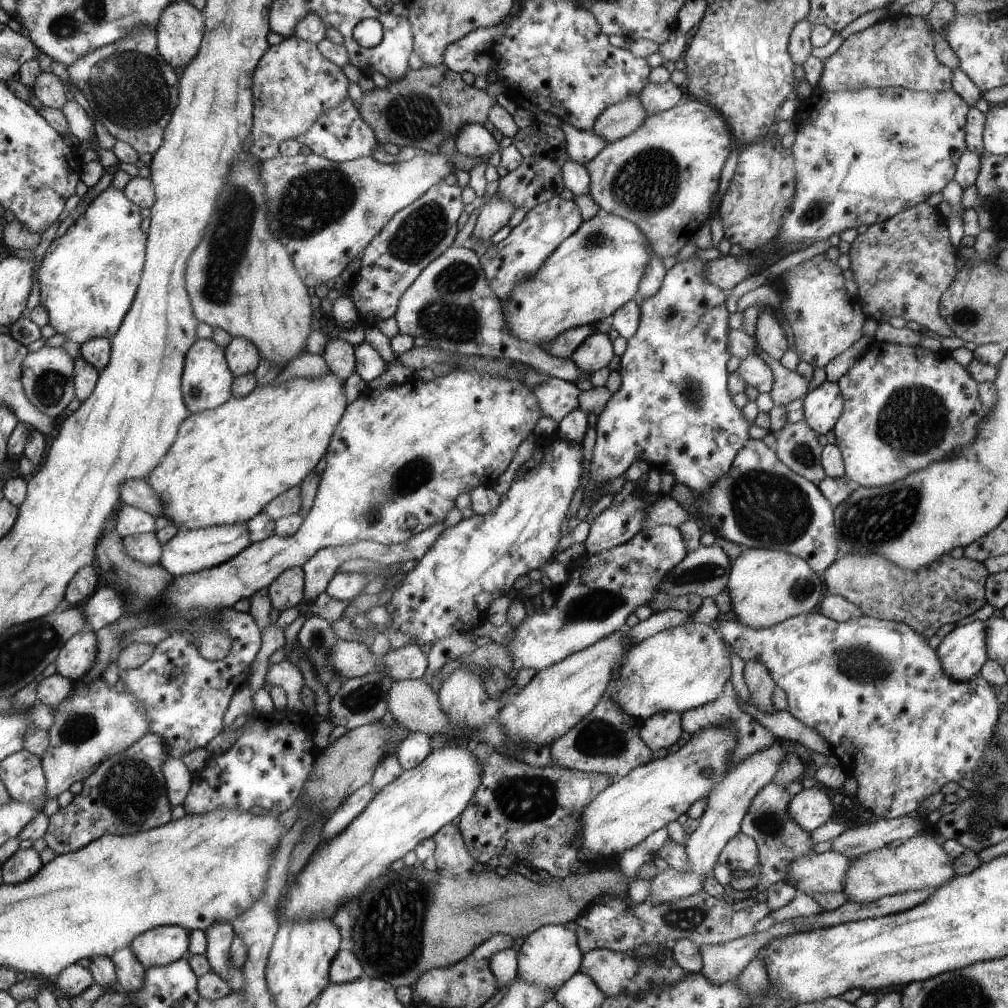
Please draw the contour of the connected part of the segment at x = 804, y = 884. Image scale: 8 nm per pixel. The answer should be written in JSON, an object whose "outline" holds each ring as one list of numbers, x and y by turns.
{"outline":[[830,850,823,854,806,854,796,858,790,866,790,883,799,893,838,892,844,890,844,874,850,870,854,858]]}

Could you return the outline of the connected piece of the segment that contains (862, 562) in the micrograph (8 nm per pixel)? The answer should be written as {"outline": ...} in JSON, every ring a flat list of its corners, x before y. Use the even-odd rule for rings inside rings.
{"outline":[[949,553,919,570,904,570,880,554,846,554,822,573,829,594,852,602,866,617,907,624,925,638,936,635,944,624,957,626,964,616,987,604,986,566,965,557,952,558]]}

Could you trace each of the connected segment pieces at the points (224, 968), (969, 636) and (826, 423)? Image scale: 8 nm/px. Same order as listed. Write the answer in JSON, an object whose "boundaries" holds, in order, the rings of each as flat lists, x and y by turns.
{"boundaries":[[[216,922,214,926,206,928,208,946,205,953,212,971,226,980,231,994,238,994,244,988,244,972,242,968,232,966,230,946,234,940,234,928,230,922]],[[974,620,958,626,942,640,937,651,944,671,954,680,972,680,989,660,988,622]],[[826,381,804,398,804,420,818,435,835,429,843,415,843,392,838,382]]]}

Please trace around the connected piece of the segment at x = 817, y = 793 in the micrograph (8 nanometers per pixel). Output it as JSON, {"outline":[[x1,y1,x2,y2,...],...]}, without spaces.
{"outline":[[820,788,803,789,800,794,793,796,788,806,788,814,804,830,812,833,830,820,830,798]]}

